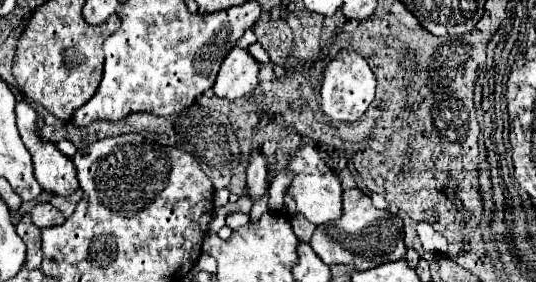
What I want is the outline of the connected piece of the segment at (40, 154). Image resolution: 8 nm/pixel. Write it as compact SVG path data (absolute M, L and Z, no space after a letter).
M23 101L17 103L17 125L27 151L33 157L35 179L47 193L71 195L79 187L71 159L57 151L53 143L41 141L37 135L37 113Z

